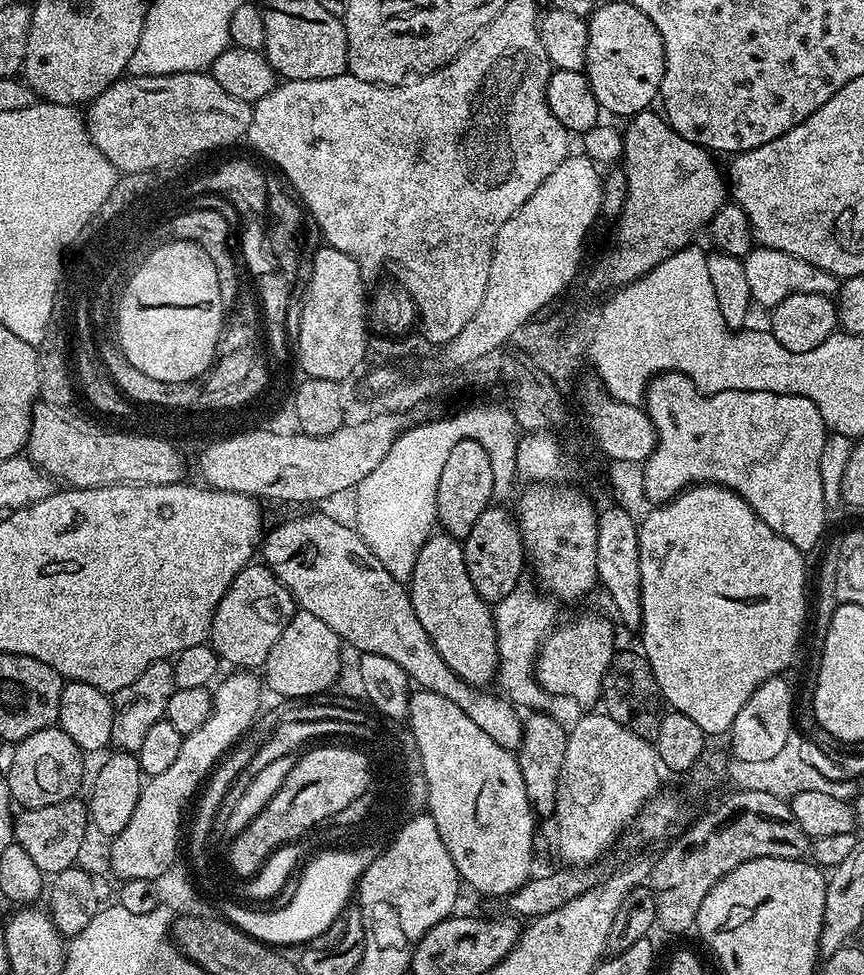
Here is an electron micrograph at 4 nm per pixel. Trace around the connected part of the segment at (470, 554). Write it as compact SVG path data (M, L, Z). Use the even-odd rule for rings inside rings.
M489 506L487 510L474 522L474 527L470 529L470 534L462 541L464 545L464 557L466 558L466 574L470 574L470 582L474 584L474 590L478 590L481 598L489 602L495 602L506 598L515 588L521 587L520 575L526 572L526 557L524 546L520 542L517 525L508 517L508 512L504 508Z

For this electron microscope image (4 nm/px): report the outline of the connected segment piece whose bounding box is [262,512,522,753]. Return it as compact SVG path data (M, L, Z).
M308 512L282 521L269 532L267 529L262 556L263 552L263 563L284 583L297 605L314 618L322 618L347 647L349 644L357 648L357 653L382 654L382 658L398 662L417 689L450 698L498 746L510 753L519 749L522 716L517 706L503 695L488 692L492 690L459 680L454 670L442 662L414 614L409 589L382 566L351 523L343 524L324 512Z

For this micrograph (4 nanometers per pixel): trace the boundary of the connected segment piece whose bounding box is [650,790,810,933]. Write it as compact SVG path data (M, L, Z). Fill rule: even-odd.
M736 790L734 792L733 796L726 797L713 812L706 813L696 825L693 823L685 827L667 845L669 848L657 855L656 865L650 877L650 887L656 903L656 923L659 931L689 931L691 933L698 910L702 906L702 898L706 898L706 894L714 885L742 862L750 862L754 858L767 856L803 860L809 855L810 837L804 833L802 826L798 826L792 813L791 803L785 797L766 794L766 790Z

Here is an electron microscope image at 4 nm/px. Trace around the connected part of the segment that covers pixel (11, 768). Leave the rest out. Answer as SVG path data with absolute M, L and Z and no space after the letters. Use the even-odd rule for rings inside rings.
M59 726L38 730L30 738L19 741L8 764L8 795L21 809L54 806L54 802L73 799L84 780L85 753ZM17 800L17 801L16 801Z

